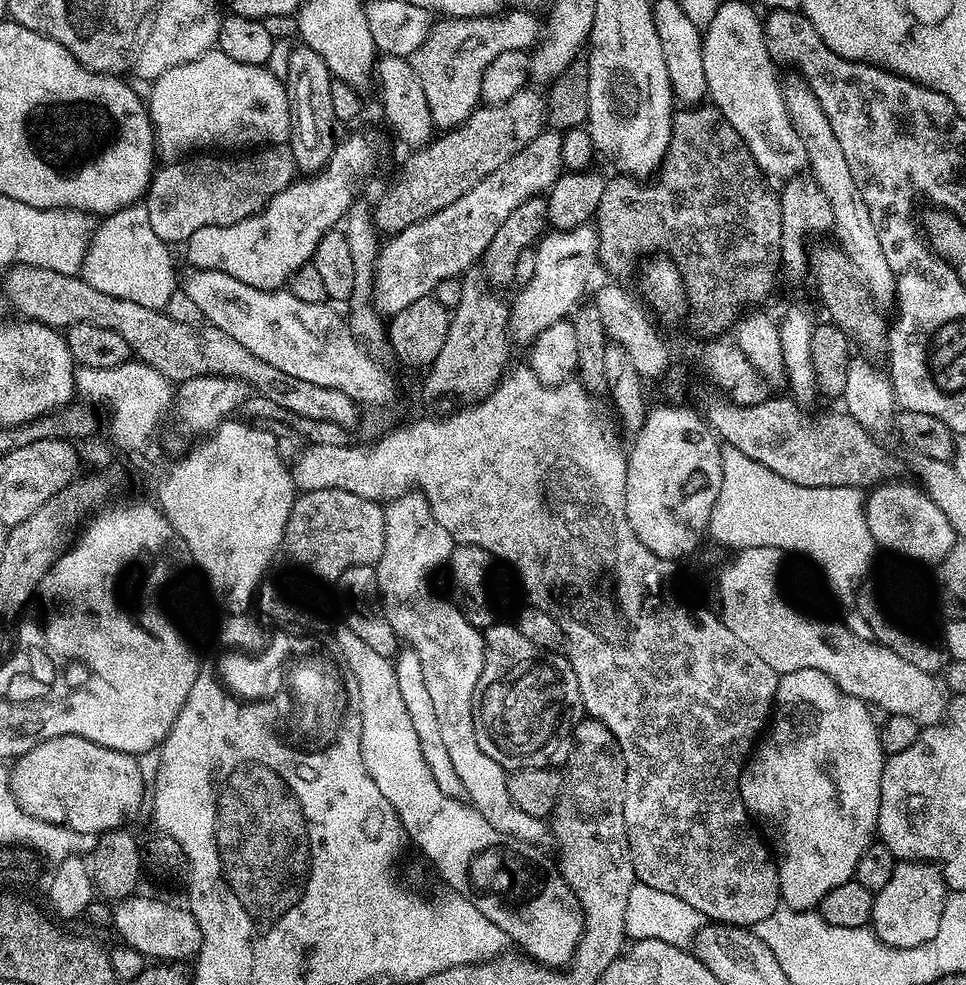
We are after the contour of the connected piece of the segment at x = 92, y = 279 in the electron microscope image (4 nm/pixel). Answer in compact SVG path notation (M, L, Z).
M138 202L134 205L128 205L121 211L109 213L97 225L93 231L92 240L88 244L87 254L84 255L84 265L80 272L82 278L100 293L136 302L148 309L162 310L167 307L170 294L177 291L178 288L178 276L176 280L174 260L170 252L172 252L171 247L151 229L147 205Z

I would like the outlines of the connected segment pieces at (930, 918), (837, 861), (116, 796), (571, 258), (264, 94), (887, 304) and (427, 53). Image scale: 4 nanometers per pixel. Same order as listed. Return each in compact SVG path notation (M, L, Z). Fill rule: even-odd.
M906 860L897 863L894 874L872 902L870 927L883 944L889 948L913 948L922 946L938 934L938 922L942 922L944 901L950 895L939 867L931 862Z
M796 670L777 679L770 727L740 772L740 797L749 817L774 845L785 908L799 912L815 909L834 886L855 877L862 850L874 842L886 757L880 745L880 729L871 721L870 712L867 703L844 693L819 670Z
M77 736L33 744L29 752L16 757L10 779L14 798L26 814L91 836L125 827L146 804L146 785L133 753L110 750Z
M591 223L565 232L549 231L535 245L534 251L534 278L519 289L516 301L512 300L510 304L511 339L517 345L531 345L538 338L538 334L542 334L542 330L554 326L554 322L569 319L585 299L584 291L587 290L592 275L598 272L600 263L598 234Z
M213 50L182 66L174 66L174 70L166 70L166 74L151 81L152 93L146 96L146 103L159 155L165 161L176 162L201 150L252 150L257 146L287 145L292 135L292 104L288 101L285 81L281 77L279 80L270 69L263 64L250 66L246 62L234 62L234 58Z
M799 74L788 75L792 76L784 76L782 80L786 110L794 130L798 132L798 137L802 138L806 148L807 171L826 194L830 210L834 210L831 235L837 236L835 239L839 247L844 249L846 258L854 262L854 270L858 270L860 280L877 308L891 309L896 303L896 279L894 270L890 270L890 262L886 262L886 254L882 254L878 234L874 231L874 222L870 222L870 206L866 206L866 198L862 198L862 190L858 190L858 182L854 182L854 174L850 174L846 154L838 143L838 134L834 134L834 126L830 126L830 118L826 118L818 98L814 98L807 82Z
M518 8L505 14L441 19L411 56L412 69L418 82L422 82L422 94L426 94L437 129L451 130L467 122L481 103L483 74L497 56L503 52L529 51L539 43L542 22L535 13Z

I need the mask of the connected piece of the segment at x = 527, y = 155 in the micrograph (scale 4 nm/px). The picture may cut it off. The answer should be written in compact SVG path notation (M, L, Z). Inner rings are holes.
M543 131L522 152L458 198L458 202L452 202L391 237L381 247L376 262L374 303L377 309L385 317L394 317L398 310L406 310L410 302L433 295L442 282L462 277L483 257L512 211L552 188L562 174L561 142L557 131Z

